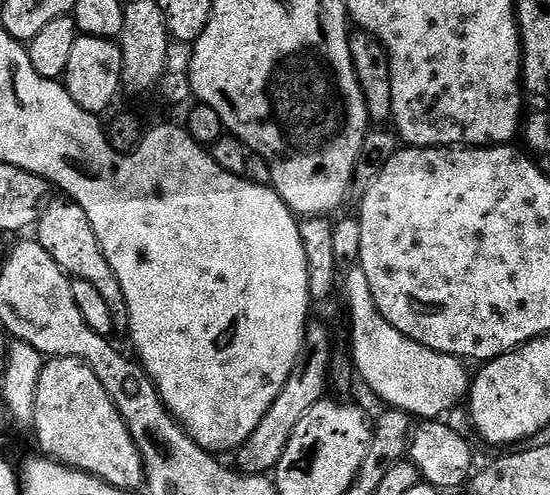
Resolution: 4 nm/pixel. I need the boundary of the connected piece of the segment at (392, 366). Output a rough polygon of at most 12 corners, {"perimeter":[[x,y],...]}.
{"perimeter":[[367,273],[344,276],[356,374],[386,408],[441,419],[468,396],[455,355],[379,313]]}

